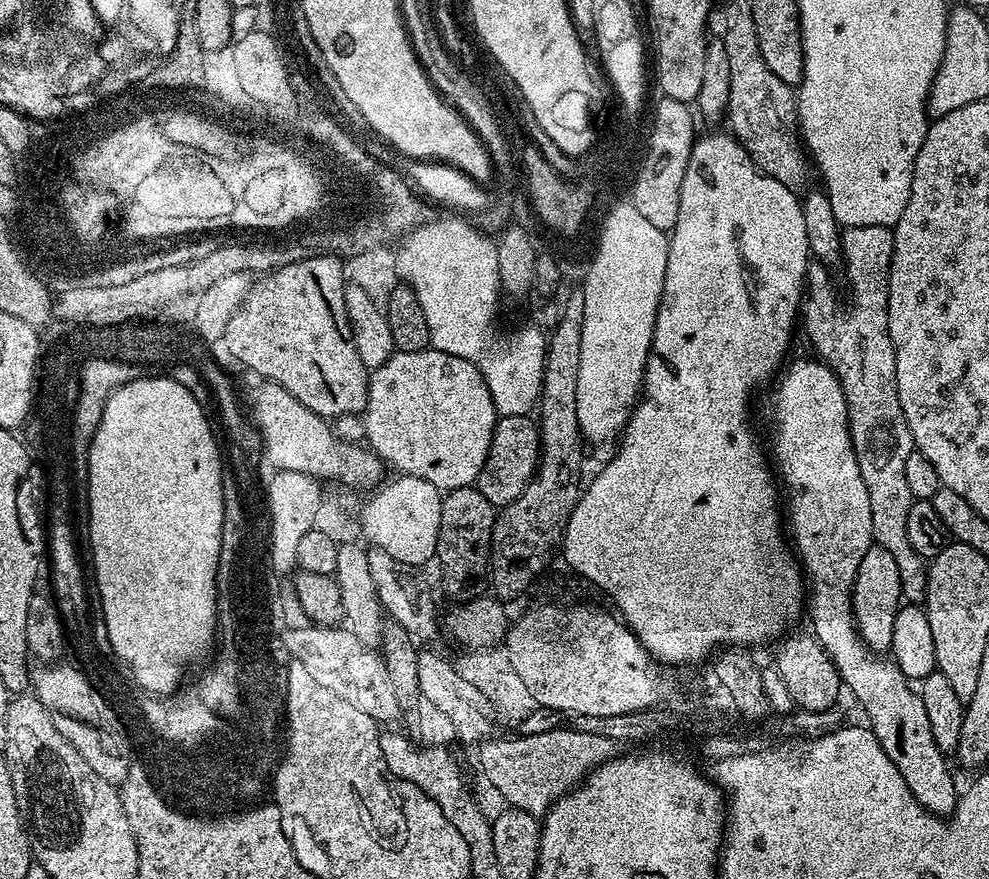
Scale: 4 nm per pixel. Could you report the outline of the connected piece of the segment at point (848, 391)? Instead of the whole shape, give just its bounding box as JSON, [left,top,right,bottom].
[802,226,928,604]

